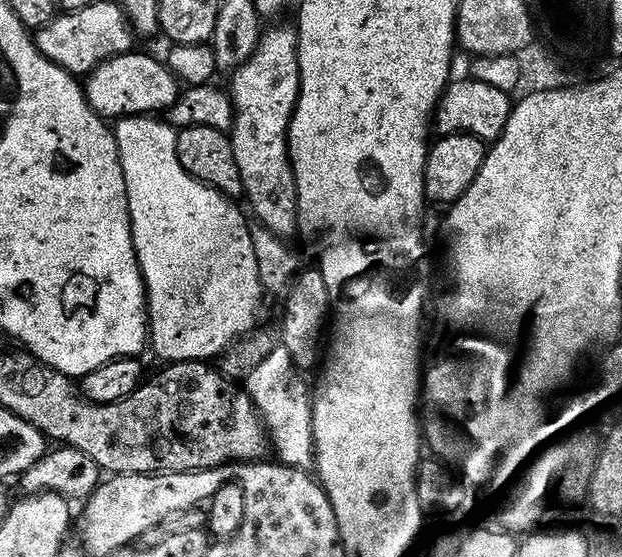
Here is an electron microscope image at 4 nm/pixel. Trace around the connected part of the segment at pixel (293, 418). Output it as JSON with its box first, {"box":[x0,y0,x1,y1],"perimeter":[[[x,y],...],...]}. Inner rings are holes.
{"box":[243,344,317,470],"perimeter":[[[277,344],[265,358],[245,374],[243,390],[252,398],[253,404],[265,422],[270,445],[278,451],[276,459],[280,463],[309,470],[314,467],[317,457],[315,441],[313,441],[311,390],[302,376],[304,375],[297,368],[290,352]]]}

